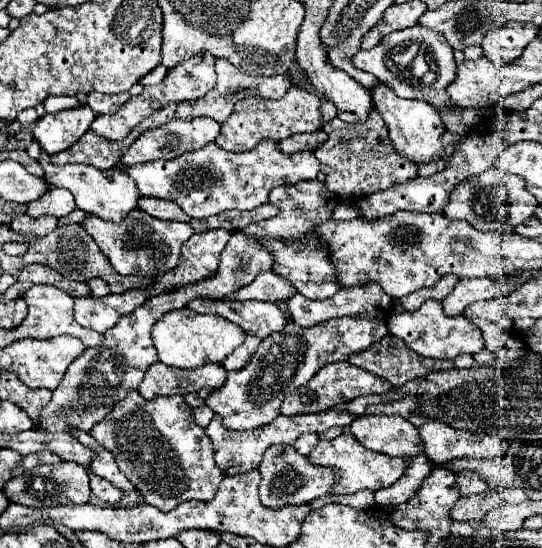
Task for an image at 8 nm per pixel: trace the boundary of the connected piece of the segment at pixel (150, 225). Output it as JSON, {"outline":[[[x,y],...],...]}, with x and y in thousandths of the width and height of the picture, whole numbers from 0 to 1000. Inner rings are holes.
{"outline":[[[245,381],[231,400],[205,407],[194,400],[183,400],[179,392],[161,389],[149,403],[153,418],[172,432],[179,451],[201,469],[205,484],[223,502],[256,502],[256,505],[279,505],[279,502],[301,502],[327,487],[334,447],[345,440],[345,432],[356,429],[356,418],[349,407],[330,403],[297,403],[279,392],[271,392],[260,381]]]}

